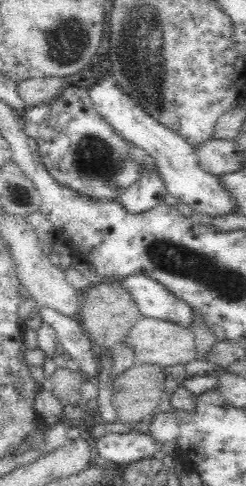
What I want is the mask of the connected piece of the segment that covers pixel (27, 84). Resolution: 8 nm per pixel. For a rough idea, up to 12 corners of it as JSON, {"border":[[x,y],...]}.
{"border":[[56,76],[16,84],[26,108],[50,103],[67,85]]}

